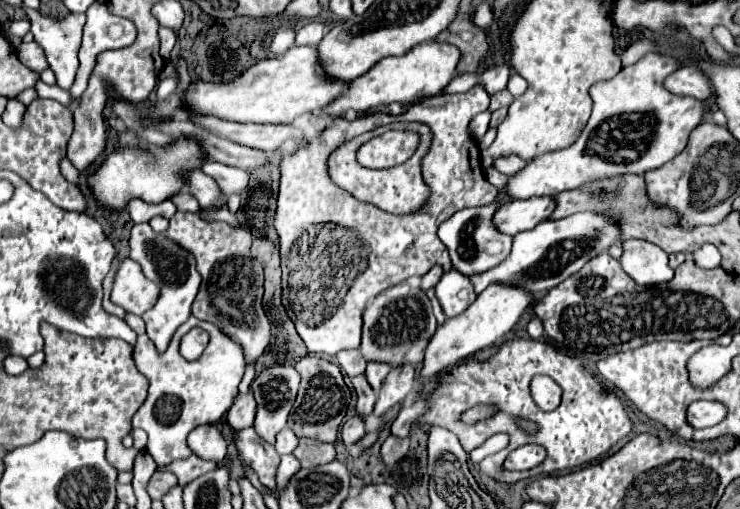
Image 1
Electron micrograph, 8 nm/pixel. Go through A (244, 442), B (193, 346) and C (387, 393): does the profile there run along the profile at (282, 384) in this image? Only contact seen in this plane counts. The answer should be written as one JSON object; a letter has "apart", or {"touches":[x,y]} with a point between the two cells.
{"A":{"touches":[262,436]},"B":"apart","C":"apart"}

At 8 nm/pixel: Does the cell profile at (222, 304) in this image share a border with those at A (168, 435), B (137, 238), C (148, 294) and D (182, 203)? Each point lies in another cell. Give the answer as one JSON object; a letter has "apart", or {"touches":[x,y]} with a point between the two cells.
{"A":{"touches":[223,333]},"B":{"touches":[195,264]},"C":"apart","D":{"touches":[187,211]}}

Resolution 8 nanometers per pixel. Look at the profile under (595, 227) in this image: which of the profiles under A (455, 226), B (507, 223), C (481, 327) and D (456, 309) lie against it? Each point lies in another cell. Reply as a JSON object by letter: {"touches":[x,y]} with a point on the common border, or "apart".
{"A":{"touches":[498,264]},"B":{"touches":[530,229]},"C":{"touches":[511,284]},"D":{"touches":[472,285]}}

